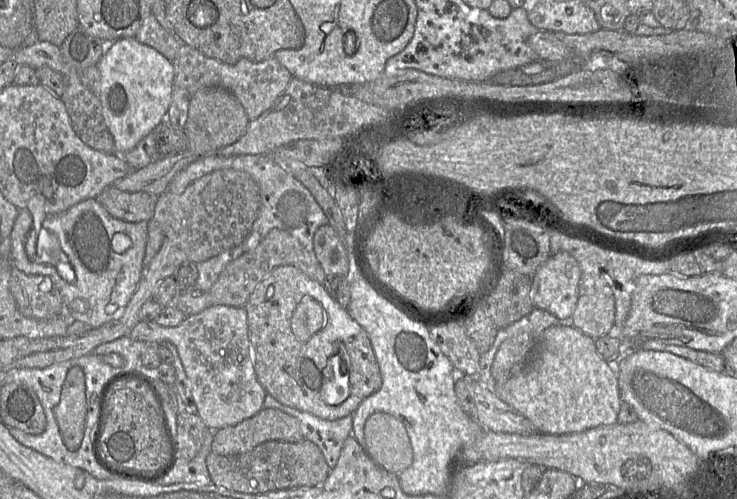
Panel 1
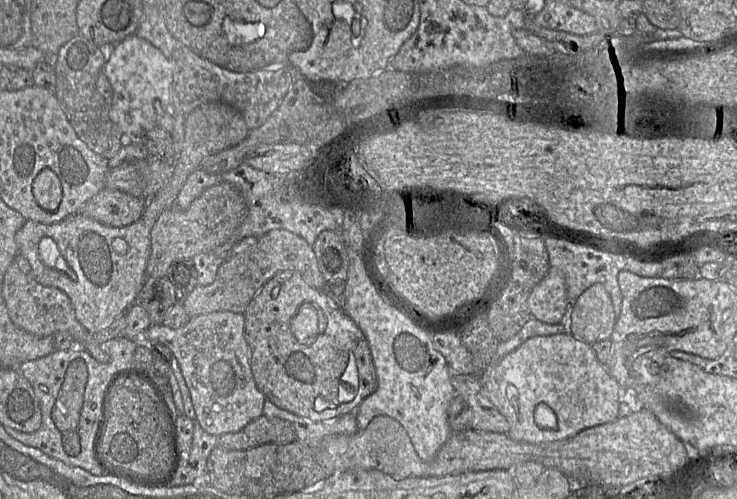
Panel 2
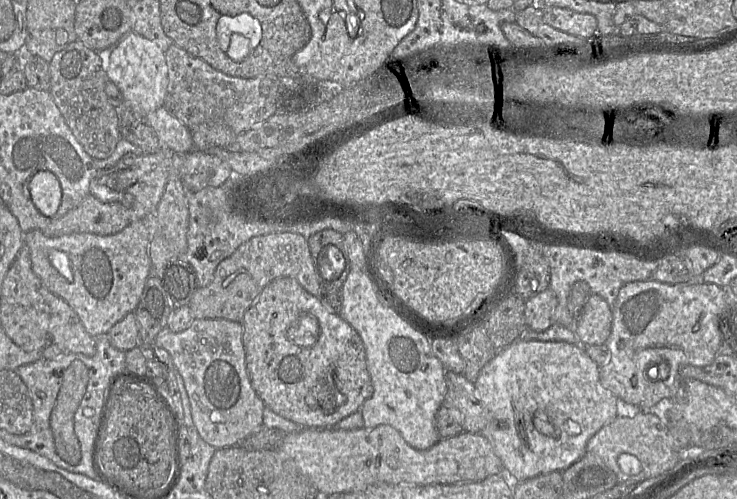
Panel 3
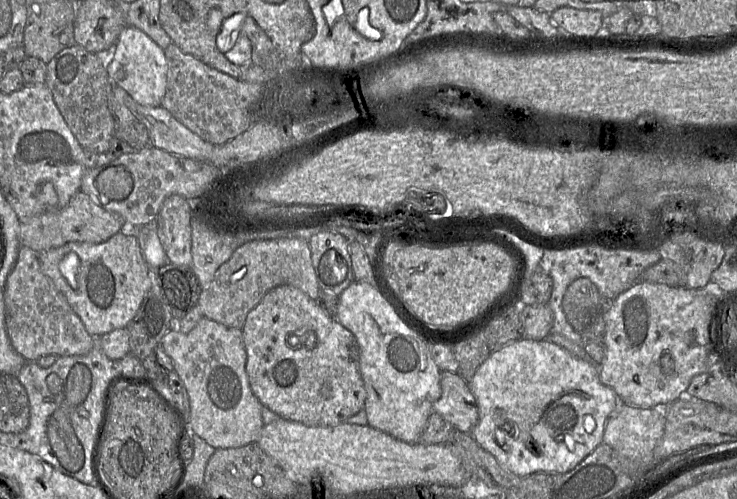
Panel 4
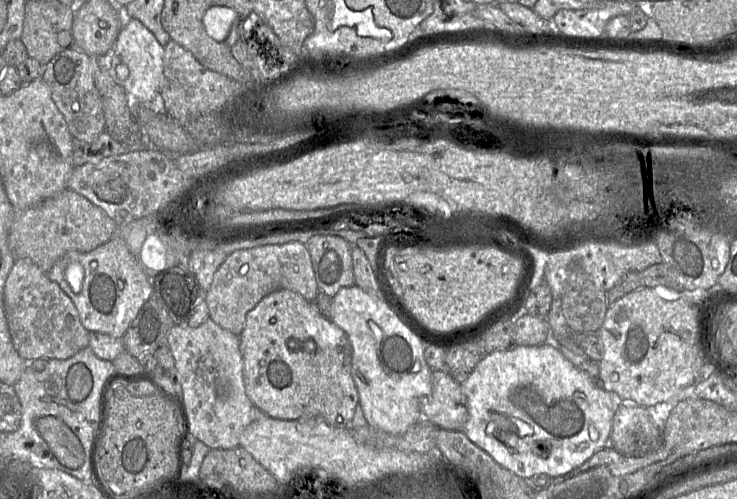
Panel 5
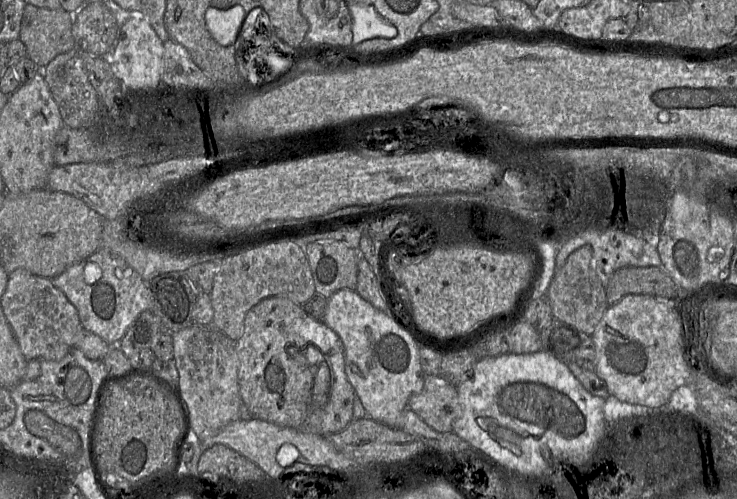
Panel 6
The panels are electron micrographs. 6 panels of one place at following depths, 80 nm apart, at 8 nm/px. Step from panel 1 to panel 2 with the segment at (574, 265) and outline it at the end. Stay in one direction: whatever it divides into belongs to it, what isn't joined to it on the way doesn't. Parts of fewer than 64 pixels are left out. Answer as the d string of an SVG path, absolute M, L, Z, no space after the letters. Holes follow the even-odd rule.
M550 267L546 276L530 291L527 302L533 318L548 324L561 323L570 307L563 272Z

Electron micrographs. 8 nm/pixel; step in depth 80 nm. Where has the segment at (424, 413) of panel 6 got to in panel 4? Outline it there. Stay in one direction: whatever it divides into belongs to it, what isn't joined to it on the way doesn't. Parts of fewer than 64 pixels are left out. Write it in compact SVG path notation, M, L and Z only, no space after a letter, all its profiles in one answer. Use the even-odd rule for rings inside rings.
M441 371L442 394L433 405L433 412L441 415L455 430L471 433L479 420L476 400L468 383L456 372Z

